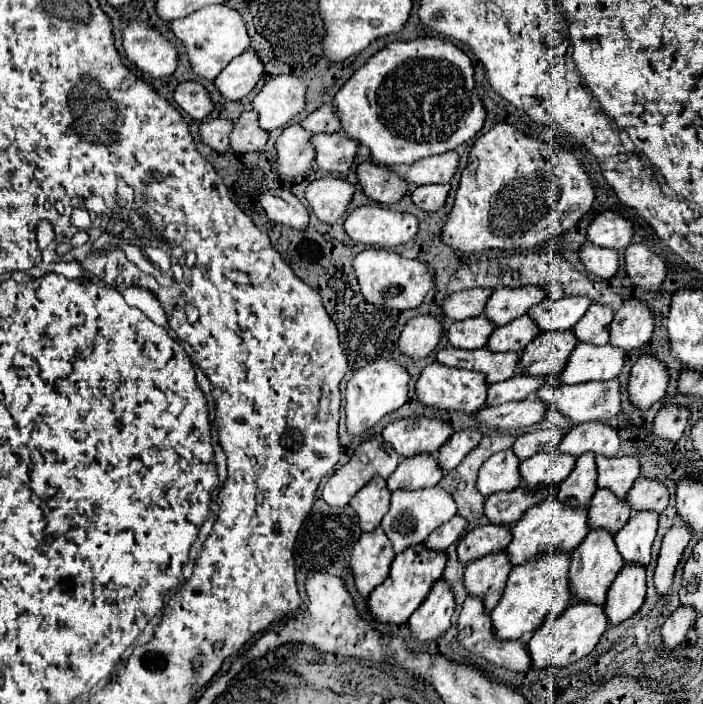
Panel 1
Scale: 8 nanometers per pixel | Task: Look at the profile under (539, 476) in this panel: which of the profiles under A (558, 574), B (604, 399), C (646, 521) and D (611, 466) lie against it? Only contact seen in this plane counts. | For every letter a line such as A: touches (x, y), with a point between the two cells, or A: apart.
A: apart
B: apart
C: apart
D: apart

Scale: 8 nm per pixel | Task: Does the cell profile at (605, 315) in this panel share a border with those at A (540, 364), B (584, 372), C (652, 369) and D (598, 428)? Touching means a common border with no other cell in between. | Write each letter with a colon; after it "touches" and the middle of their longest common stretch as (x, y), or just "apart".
A: touches (575, 335)
B: touches (593, 343)
C: apart
D: apart

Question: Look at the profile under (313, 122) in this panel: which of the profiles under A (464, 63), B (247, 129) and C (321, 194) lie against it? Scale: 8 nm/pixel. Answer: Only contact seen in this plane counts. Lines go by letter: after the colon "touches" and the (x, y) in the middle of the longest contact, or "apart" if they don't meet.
A: touches (337, 115)
B: apart
C: apart

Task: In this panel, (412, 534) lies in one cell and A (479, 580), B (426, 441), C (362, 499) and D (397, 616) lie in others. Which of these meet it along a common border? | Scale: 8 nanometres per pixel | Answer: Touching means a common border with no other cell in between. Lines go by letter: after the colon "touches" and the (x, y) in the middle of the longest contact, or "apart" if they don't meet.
A: apart
B: apart
C: touches (388, 508)
D: touches (409, 546)

